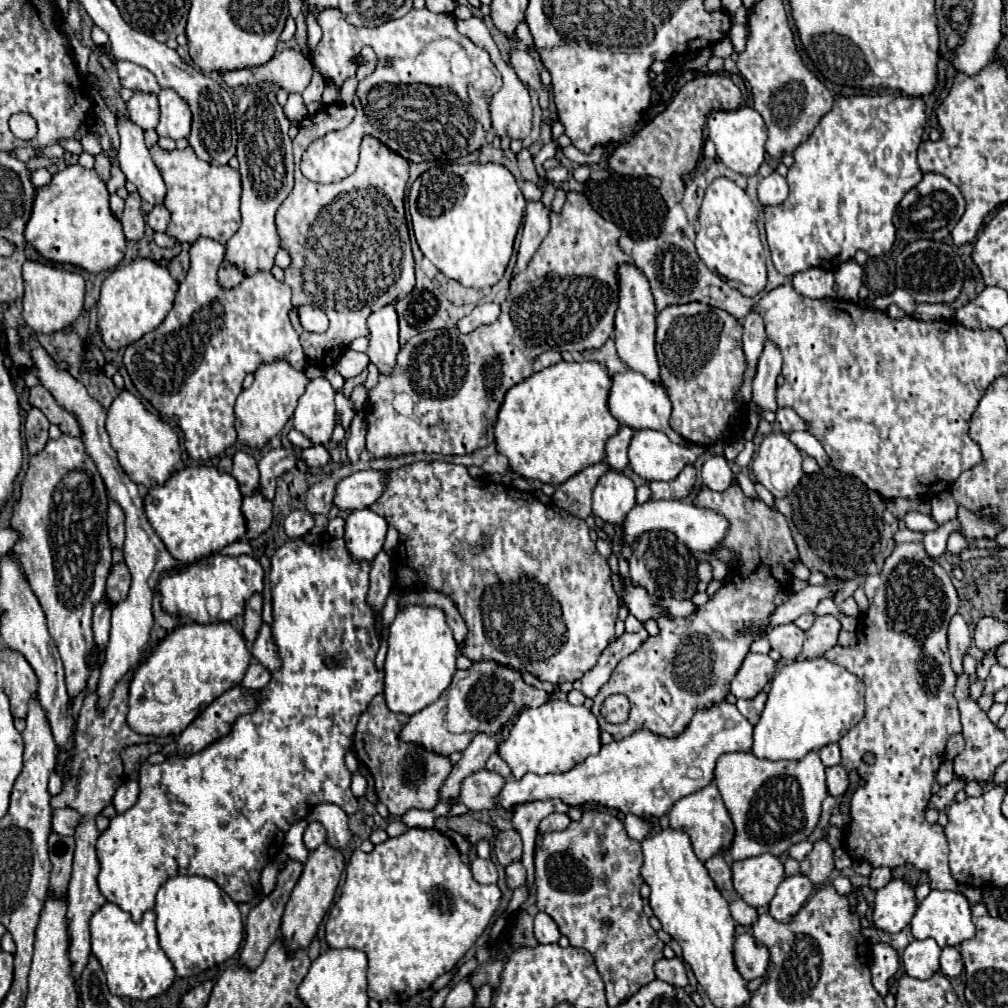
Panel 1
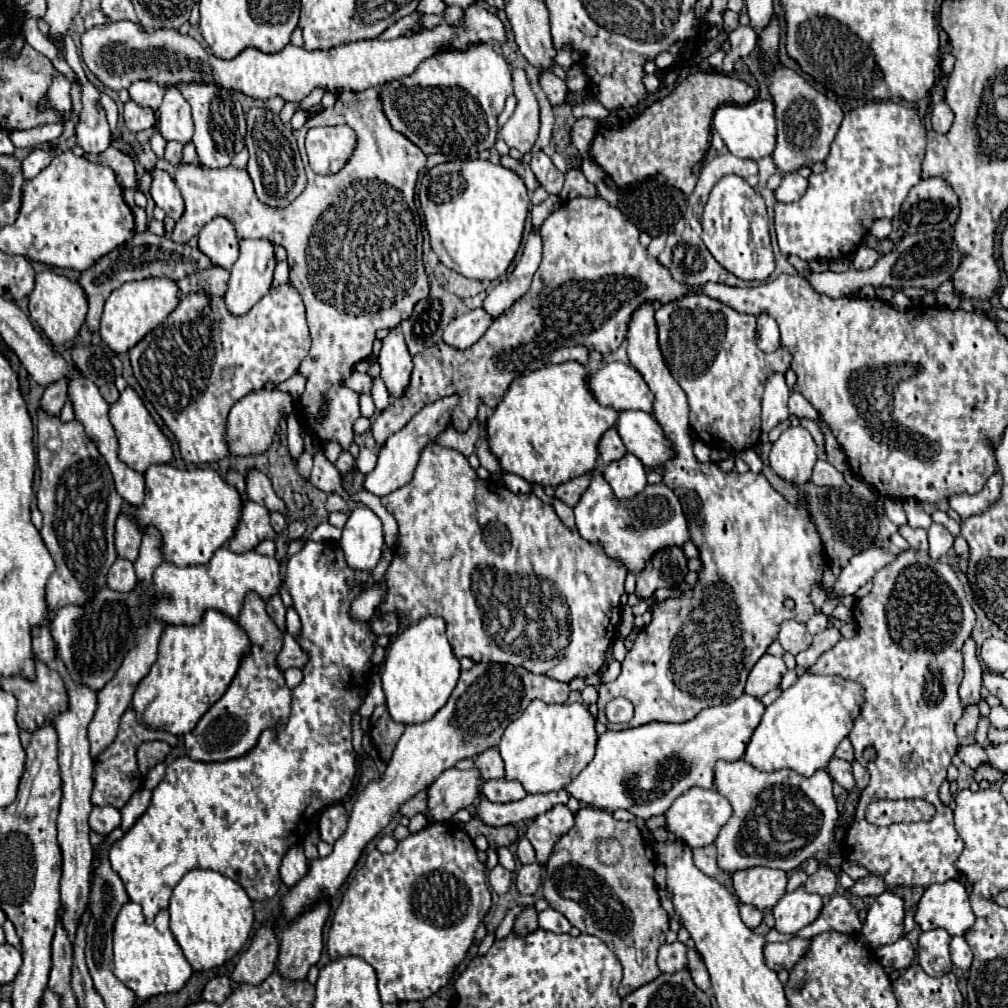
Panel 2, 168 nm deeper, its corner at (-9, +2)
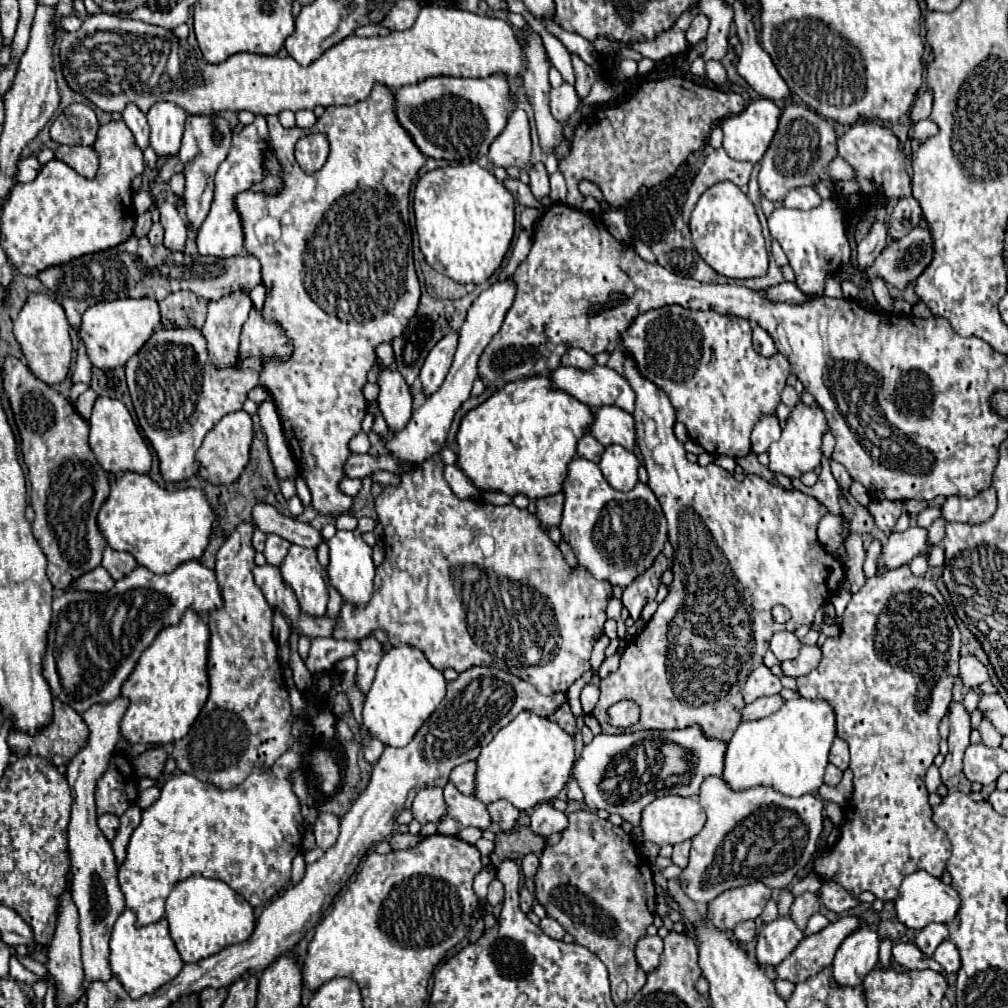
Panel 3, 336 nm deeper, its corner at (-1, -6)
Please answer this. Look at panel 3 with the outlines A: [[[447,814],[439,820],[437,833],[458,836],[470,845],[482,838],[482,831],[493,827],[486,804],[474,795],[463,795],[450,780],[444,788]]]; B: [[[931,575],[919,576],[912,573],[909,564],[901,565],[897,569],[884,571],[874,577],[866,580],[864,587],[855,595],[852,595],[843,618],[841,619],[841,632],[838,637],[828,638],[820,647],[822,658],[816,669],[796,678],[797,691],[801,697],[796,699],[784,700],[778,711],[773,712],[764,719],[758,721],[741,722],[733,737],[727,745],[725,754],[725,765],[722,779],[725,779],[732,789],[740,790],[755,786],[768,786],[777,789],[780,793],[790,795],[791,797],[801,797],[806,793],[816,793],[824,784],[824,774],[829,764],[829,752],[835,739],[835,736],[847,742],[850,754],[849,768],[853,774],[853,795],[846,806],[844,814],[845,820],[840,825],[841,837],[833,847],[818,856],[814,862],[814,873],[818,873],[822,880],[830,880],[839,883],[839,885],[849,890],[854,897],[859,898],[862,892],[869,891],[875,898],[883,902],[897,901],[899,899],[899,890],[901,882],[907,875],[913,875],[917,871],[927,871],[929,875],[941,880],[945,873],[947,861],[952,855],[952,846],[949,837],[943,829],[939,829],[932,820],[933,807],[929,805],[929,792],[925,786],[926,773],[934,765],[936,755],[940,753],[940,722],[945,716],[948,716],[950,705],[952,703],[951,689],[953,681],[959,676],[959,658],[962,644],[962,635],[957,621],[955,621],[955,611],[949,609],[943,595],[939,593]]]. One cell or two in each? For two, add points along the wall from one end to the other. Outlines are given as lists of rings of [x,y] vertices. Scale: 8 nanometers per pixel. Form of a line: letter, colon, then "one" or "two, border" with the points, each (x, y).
A: two, border (481, 831), (476, 826), (470, 825), (465, 826), (458, 835)
B: two, border (801, 697), (826, 699), (832, 705), (837, 735)

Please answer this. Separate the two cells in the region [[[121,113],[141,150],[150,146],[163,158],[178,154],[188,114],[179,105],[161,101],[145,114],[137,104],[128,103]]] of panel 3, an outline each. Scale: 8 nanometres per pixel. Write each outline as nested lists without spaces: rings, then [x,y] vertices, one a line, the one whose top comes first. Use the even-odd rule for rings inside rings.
[[[154,103],[146,117],[150,128],[150,147],[158,156],[166,158],[178,154],[187,112],[176,103]]]
[[[128,103],[122,112],[122,119],[133,132],[135,142],[141,150],[150,146],[150,128],[144,111],[135,103]]]

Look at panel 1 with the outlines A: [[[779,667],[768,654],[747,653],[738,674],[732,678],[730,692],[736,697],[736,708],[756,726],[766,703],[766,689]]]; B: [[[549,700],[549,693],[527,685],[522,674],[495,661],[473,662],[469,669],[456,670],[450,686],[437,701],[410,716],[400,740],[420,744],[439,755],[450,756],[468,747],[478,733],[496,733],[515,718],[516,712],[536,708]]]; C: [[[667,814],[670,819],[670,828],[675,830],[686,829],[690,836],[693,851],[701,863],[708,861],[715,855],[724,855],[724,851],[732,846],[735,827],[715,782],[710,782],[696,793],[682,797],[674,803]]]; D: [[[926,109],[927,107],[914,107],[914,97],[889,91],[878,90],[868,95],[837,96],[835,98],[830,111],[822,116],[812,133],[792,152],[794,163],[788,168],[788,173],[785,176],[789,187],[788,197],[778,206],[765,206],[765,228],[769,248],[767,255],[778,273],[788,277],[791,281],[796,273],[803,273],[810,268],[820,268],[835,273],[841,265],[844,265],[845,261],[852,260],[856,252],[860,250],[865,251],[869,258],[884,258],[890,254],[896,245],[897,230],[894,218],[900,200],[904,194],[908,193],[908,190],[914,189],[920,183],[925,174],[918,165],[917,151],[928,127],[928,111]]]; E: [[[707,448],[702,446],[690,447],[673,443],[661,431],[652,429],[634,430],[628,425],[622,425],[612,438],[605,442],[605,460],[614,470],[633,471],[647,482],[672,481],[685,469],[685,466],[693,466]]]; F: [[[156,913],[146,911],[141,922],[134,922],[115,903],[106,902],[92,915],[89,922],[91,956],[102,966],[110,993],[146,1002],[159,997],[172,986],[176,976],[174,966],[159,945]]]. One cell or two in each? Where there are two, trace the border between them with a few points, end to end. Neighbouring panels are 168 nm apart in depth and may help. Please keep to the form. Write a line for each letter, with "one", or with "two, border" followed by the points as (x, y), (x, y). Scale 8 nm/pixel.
A: two, border (765, 691), (758, 692), (750, 698), (737, 699)
B: one
C: one
D: one
E: two, border (635, 430), (627, 450), (629, 468)
F: one

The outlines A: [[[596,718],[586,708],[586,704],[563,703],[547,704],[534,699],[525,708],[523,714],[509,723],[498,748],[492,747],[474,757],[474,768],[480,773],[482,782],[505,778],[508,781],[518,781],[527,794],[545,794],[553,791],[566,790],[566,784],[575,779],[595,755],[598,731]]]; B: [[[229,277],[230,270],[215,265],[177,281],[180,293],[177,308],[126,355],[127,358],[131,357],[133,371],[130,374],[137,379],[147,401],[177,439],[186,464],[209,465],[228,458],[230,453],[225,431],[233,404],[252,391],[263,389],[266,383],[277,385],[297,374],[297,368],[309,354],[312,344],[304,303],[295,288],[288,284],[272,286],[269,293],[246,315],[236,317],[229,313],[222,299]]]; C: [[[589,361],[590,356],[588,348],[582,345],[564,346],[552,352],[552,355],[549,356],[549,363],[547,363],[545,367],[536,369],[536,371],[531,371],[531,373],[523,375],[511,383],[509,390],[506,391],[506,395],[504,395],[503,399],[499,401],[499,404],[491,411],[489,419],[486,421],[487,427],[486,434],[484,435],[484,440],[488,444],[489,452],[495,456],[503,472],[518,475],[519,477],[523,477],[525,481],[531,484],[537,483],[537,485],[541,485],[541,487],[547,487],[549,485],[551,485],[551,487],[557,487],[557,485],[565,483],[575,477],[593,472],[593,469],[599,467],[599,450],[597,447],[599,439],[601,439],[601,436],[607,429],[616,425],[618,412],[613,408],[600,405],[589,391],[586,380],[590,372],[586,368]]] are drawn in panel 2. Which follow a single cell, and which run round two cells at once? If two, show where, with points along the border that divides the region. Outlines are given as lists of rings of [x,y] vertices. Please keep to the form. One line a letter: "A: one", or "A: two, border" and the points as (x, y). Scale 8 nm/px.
A: two, border (498, 748), (497, 750), (503, 763), (504, 777)
B: two, border (180, 296), (191, 292), (201, 292), (206, 293), (210, 297), (221, 297)
C: two, border (549, 363), (575, 360), (585, 366)

